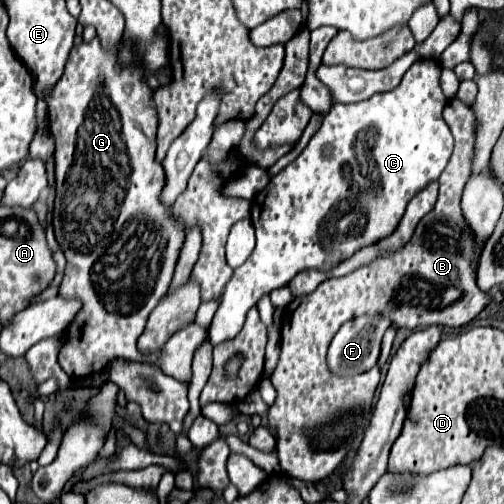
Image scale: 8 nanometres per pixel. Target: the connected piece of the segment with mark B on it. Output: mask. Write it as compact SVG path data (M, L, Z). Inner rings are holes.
M451 99L443 111L443 119L453 133L453 153L439 179L439 199L433 211L419 221L411 241L397 251L375 257L369 265L363 265L345 277L323 281L313 293L301 295L299 305L283 317L279 363L271 373L277 399L269 407L269 427L279 437L277 453L281 471L293 479L315 483L335 471L345 457L347 447L315 453L309 445L311 431L349 409L367 411L380 382L381 372L377 365L355 377L331 375L325 359L327 347L345 321L355 315L379 313L407 329L429 327L433 323L457 329L475 319L491 303L491 295L481 291L475 283L473 231L461 215L461 193L471 175L477 117L469 105ZM451 287L457 289L457 297L455 301L445 303L445 293Z

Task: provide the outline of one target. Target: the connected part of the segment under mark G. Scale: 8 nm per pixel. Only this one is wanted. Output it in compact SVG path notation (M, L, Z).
M97 37L89 43L83 41L81 45L75 45L65 63L63 77L49 95L49 131L53 133L57 143L57 197L53 227L55 237L67 257L59 295L65 299L83 301L83 309L69 325L69 339L59 353L59 365L69 377L81 379L105 369L113 359L127 359L161 367L161 373L189 385L193 353L207 339L207 329L194 322L173 334L153 355L143 355L137 349L137 340L144 331L151 311L161 299L161 291L167 291L171 285L185 231L181 223L177 223L177 219L169 215L169 205L161 203L165 171L163 165L155 159L157 119L153 119L153 91L145 83L145 71L141 71L141 67L119 67L117 51L119 43L111 49L105 49L101 47L101 41Z

